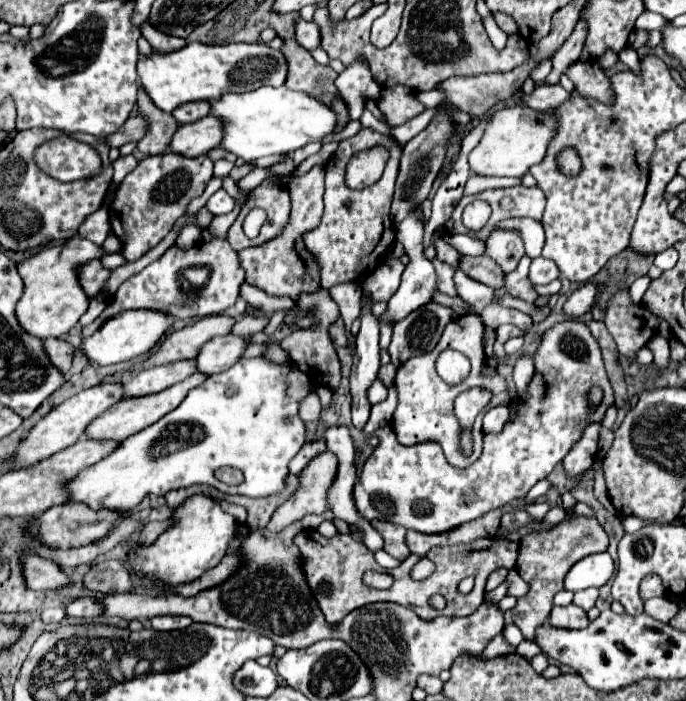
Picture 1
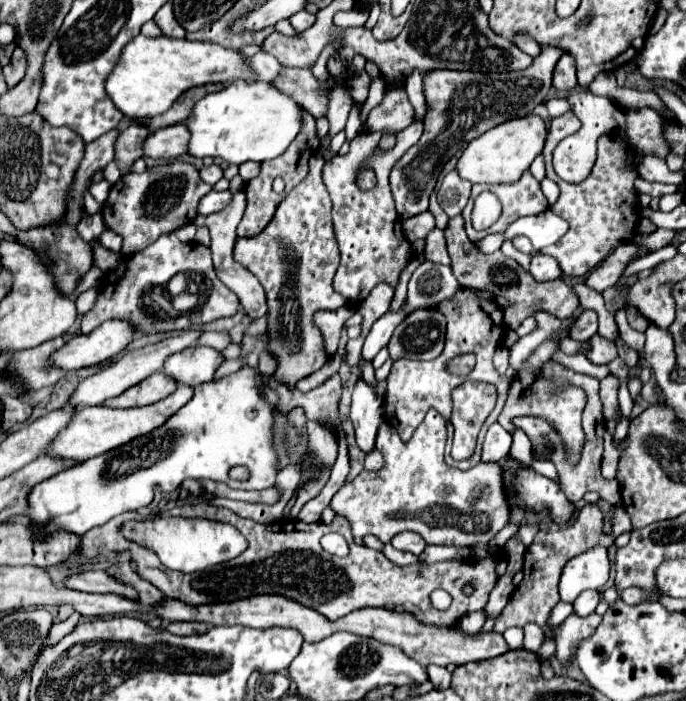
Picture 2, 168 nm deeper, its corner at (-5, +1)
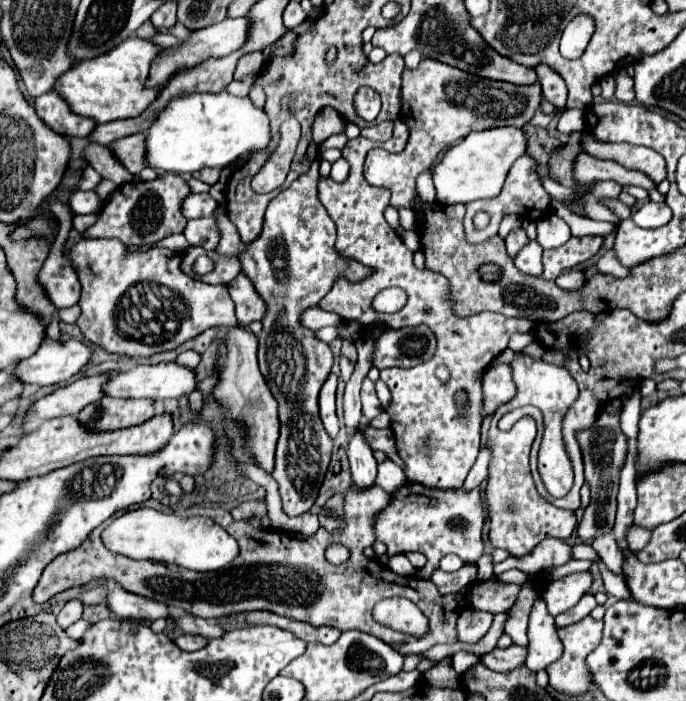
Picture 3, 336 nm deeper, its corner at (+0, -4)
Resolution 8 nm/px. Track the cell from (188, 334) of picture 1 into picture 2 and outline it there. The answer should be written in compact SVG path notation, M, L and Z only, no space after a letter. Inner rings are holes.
M189 329L189 331L183 331L175 337L169 337L161 343L155 343L155 345L147 345L143 349L135 349L135 351L127 351L123 357L119 357L115 363L111 363L109 367L103 367L101 371L97 371L95 375L83 379L75 393L69 397L69 407L85 407L85 405L103 405L103 401L111 399L111 397L119 397L123 391L127 391L129 387L133 387L135 383L147 379L149 375L153 375L155 371L159 371L165 363L165 359L177 351L183 351L185 347L191 347L197 337L201 335L201 331L197 329Z

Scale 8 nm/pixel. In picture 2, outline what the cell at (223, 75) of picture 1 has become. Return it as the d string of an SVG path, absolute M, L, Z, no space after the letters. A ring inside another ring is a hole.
M133 37L119 57L115 69L105 81L105 93L109 93L113 105L129 119L153 117L165 113L175 99L195 85L205 83L229 83L235 79L253 81L253 71L245 57L237 51L225 49L215 43L199 43L175 37Z

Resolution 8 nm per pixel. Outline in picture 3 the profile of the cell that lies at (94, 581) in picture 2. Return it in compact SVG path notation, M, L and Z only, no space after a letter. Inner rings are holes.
M114 586L106 594L108 608L118 618L132 618L132 620L156 620L156 618L168 618L170 612L162 602L154 602L150 598L142 598L138 594L126 592L122 586Z

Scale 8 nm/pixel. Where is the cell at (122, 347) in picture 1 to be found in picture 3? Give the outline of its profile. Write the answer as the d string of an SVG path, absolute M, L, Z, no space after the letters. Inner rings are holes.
M46 338L38 352L26 358L26 362L14 366L14 374L24 384L60 384L80 372L90 358L92 348L80 340L70 338L66 342L54 342Z

